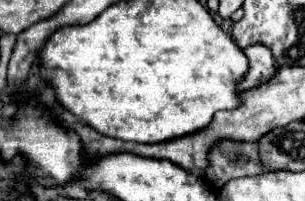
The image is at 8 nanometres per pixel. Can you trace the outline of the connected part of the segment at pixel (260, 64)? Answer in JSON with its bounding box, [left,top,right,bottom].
[239,44,277,90]

